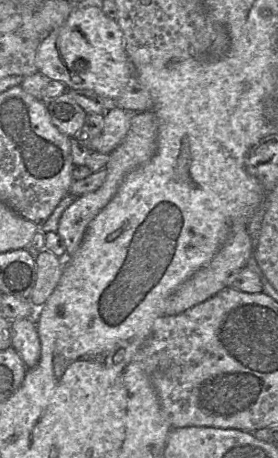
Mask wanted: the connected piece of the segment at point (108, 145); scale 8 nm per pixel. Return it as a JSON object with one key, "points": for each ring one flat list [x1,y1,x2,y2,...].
{"points":[[111,105,104,113,104,126,101,134,90,144,92,152,110,154,125,138,133,113,137,112]]}

